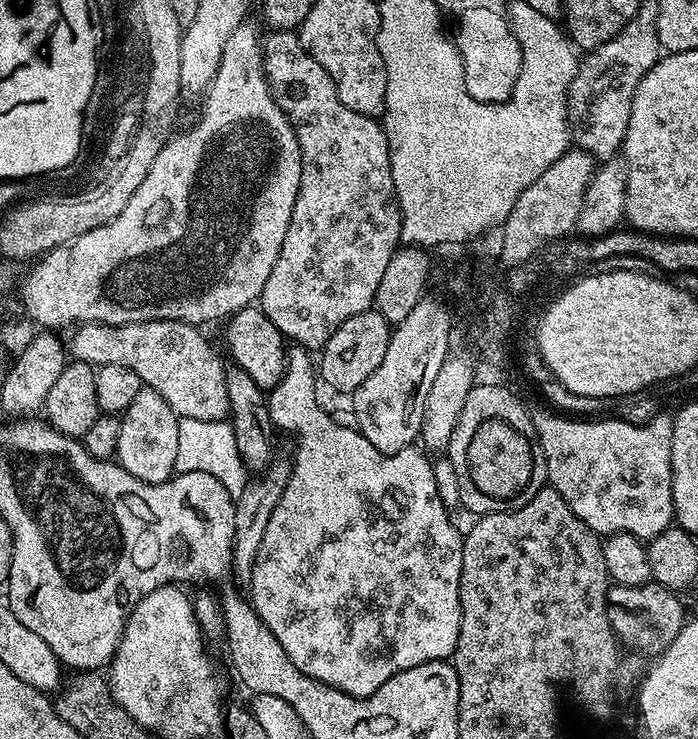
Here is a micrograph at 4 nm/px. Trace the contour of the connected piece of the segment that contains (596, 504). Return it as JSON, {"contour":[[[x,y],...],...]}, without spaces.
{"contour":[[[547,407],[532,412],[532,425],[544,451],[547,483],[562,494],[566,506],[591,532],[607,538],[615,532],[629,532],[649,542],[673,527],[676,511],[672,497],[672,416],[661,414],[649,424],[631,424],[615,418],[573,418]]]}

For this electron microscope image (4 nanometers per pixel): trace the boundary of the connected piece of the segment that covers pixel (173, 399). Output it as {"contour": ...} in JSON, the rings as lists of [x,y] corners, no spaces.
{"contour":[[[147,320],[141,324],[82,324],[75,329],[70,340],[70,352],[84,364],[101,366],[113,363],[129,367],[144,386],[155,388],[162,398],[176,411],[177,417],[198,418],[199,420],[222,420],[228,416],[228,394],[224,381],[225,365],[212,353],[208,340],[201,329],[181,320]]]}

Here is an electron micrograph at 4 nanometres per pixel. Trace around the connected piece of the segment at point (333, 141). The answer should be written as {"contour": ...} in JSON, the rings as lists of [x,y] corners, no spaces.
{"contour":[[[269,31],[262,47],[264,49],[264,76],[268,79],[268,88],[276,100],[276,105],[282,109],[284,116],[290,122],[290,126],[298,138],[302,176],[298,186],[298,198],[294,202],[294,210],[290,214],[290,226],[286,230],[286,238],[282,242],[282,250],[278,254],[278,262],[274,262],[274,270],[270,270],[270,278],[266,278],[266,286],[260,295],[258,307],[264,312],[266,318],[278,328],[283,337],[295,342],[299,347],[320,350],[323,349],[324,344],[330,338],[330,334],[334,334],[334,330],[338,330],[338,326],[342,326],[342,322],[346,322],[346,318],[354,318],[354,314],[362,314],[375,305],[376,291],[382,282],[382,274],[385,273],[391,256],[395,254],[396,249],[401,245],[400,207],[396,204],[394,178],[390,174],[388,139],[384,133],[383,123],[379,119],[358,114],[340,101],[338,90],[334,86],[330,74],[326,74],[326,70],[322,70],[322,66],[318,66],[318,62],[314,62],[314,58],[305,48],[295,31]]]}

